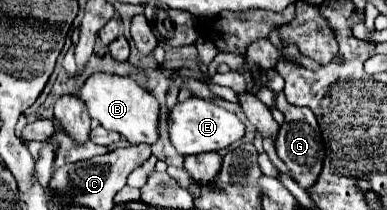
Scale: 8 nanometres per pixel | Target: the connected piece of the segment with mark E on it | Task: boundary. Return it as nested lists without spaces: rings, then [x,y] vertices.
[[[188,98],[186,102],[176,104],[176,108],[168,118],[168,130],[170,130],[170,140],[174,148],[184,156],[224,150],[234,142],[238,142],[240,138],[244,138],[244,132],[246,132],[244,124],[234,114],[202,98]]]

